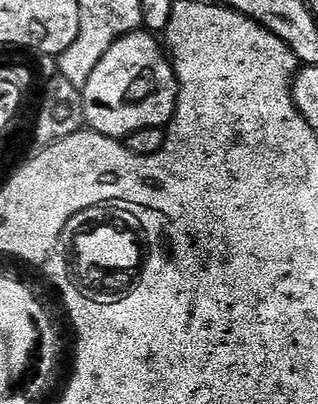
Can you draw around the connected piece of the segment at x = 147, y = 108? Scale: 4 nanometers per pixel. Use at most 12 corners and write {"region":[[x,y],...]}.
{"region":[[147,30],[126,34],[82,89],[91,131],[167,129],[180,87]]}

